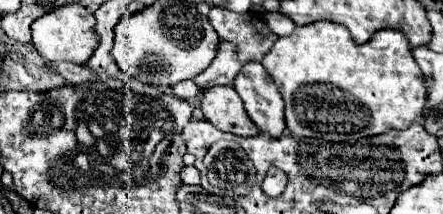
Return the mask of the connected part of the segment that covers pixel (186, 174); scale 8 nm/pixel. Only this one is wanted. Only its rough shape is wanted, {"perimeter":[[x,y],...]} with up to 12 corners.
{"perimeter":[[184,166],[180,177],[184,184],[200,185],[195,166]]}

